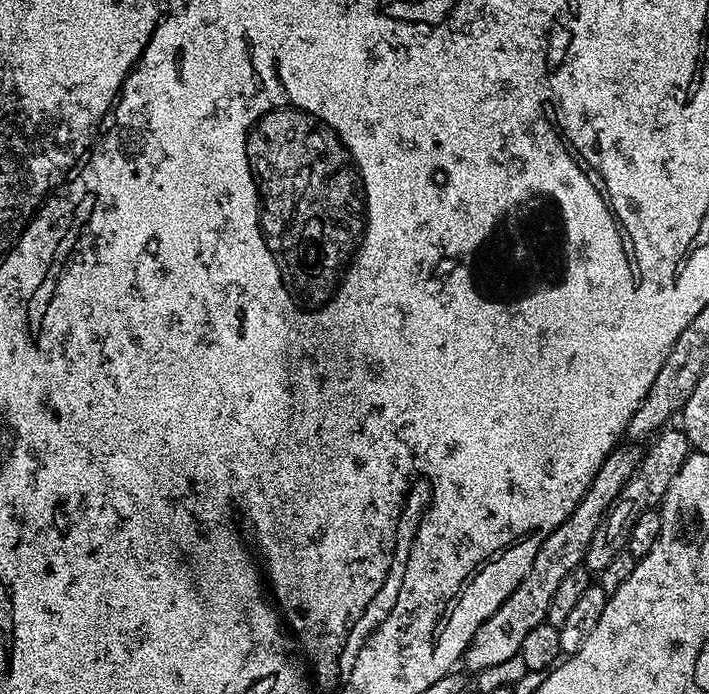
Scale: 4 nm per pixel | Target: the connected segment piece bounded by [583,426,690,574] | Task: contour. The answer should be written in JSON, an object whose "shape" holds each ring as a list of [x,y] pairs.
{"shape":[[[665,427],[655,433],[652,445],[641,455],[640,464],[636,468],[636,473],[626,482],[626,486],[621,490],[620,497],[612,505],[609,513],[594,530],[594,538],[590,538],[590,546],[584,555],[583,567],[593,574],[599,574],[608,565],[610,558],[614,554],[625,551],[628,543],[628,532],[632,529],[634,517],[642,515],[644,512],[653,511],[657,506],[663,504],[666,490],[674,482],[674,478],[682,470],[686,458],[690,454],[690,445],[686,434],[679,427]]]}

